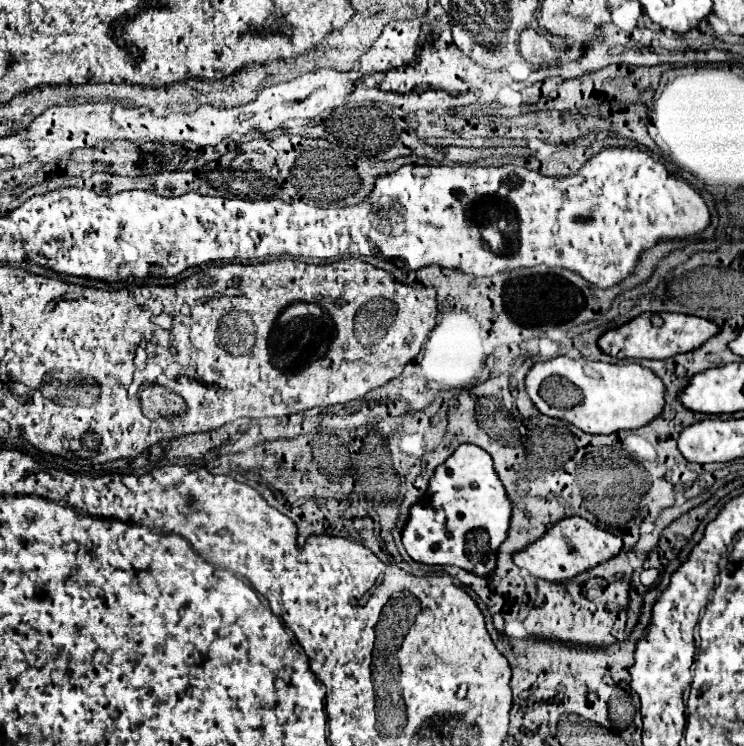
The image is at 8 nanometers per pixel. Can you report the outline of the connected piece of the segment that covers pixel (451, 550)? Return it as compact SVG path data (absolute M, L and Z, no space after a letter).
M460 444L454 450L454 454L442 466L436 468L426 496L412 506L410 520L402 530L402 542L406 552L420 564L460 566L462 570L488 578L496 568L496 552L508 536L510 516L512 516L512 502L504 490L502 480L494 470L490 454L476 444Z

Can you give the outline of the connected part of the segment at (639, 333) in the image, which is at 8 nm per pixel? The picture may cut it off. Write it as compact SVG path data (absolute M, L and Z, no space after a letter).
M648 312L648 314L642 314L642 316L626 322L620 328L612 328L606 334L602 334L598 340L598 346L614 358L634 358L634 360L658 358L658 360L664 360L664 358L672 358L676 354L692 352L692 350L700 348L708 338L716 336L718 332L720 332L720 328L706 318L688 316L688 314L670 314L670 312L664 312L664 314Z

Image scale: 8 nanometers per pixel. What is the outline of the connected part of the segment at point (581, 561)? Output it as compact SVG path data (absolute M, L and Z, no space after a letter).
M568 518L568 520L562 520L560 524L556 524L556 528L552 528L552 532L548 532L548 536L542 536L540 540L536 540L536 544L530 544L528 548L516 552L514 562L518 568L528 570L536 578L542 578L548 582L566 582L574 576L594 568L596 564L602 564L602 562L614 558L620 550L622 550L620 536L604 532L584 518Z

